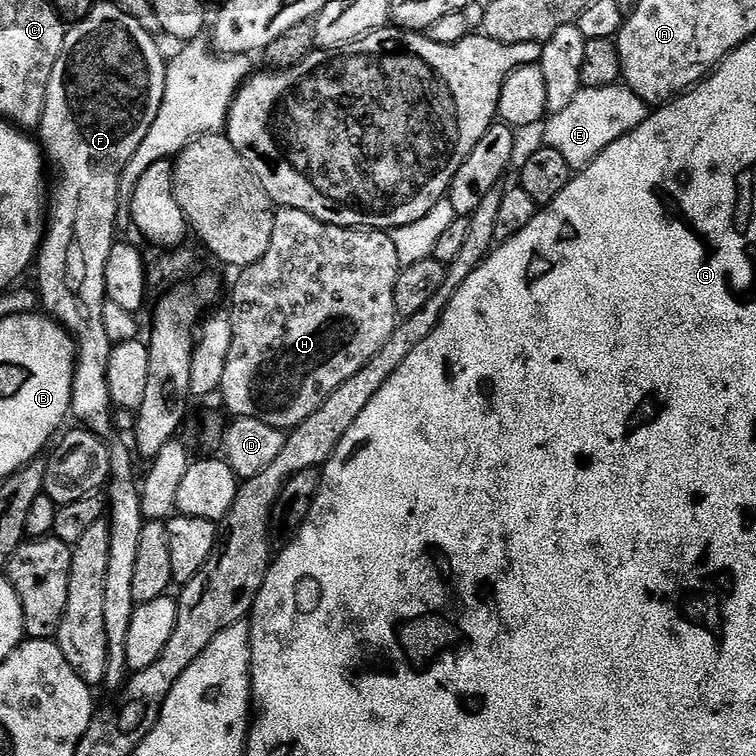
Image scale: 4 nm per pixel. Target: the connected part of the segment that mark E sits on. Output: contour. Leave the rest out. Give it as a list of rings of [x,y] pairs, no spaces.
[[[611,84],[609,88],[581,87],[580,93],[566,106],[566,110],[553,112],[547,117],[543,143],[558,150],[573,170],[588,167],[618,138],[630,134],[650,115],[649,105],[627,86]]]

